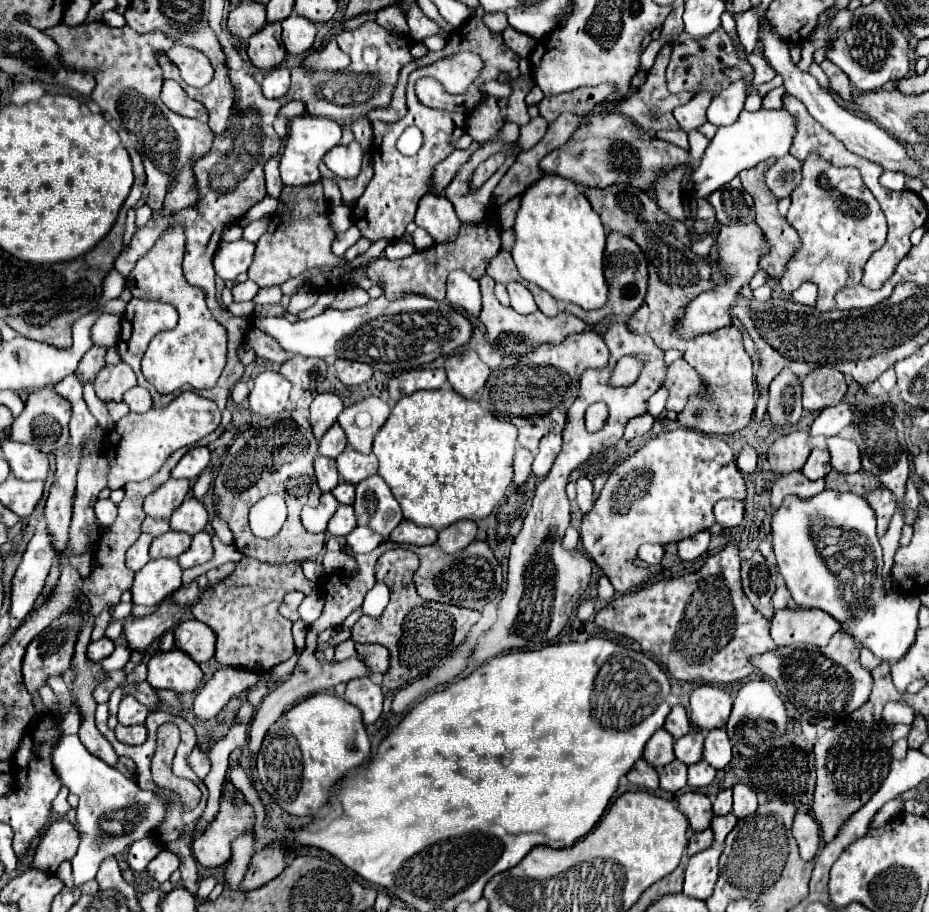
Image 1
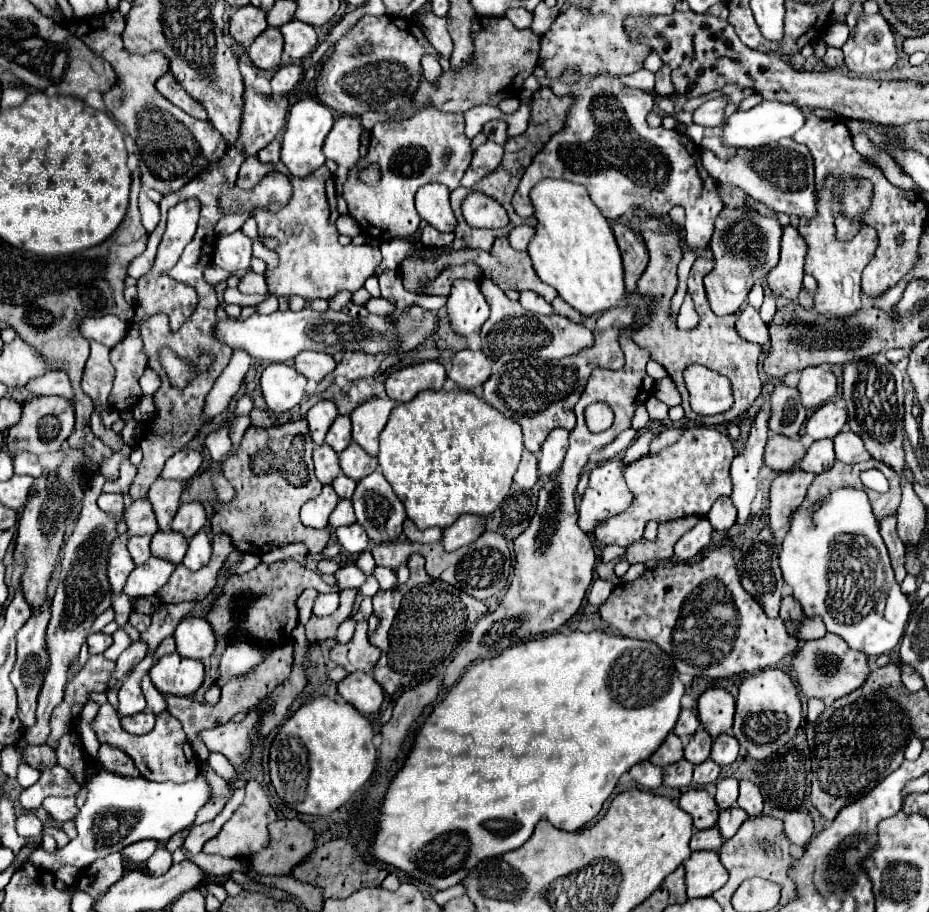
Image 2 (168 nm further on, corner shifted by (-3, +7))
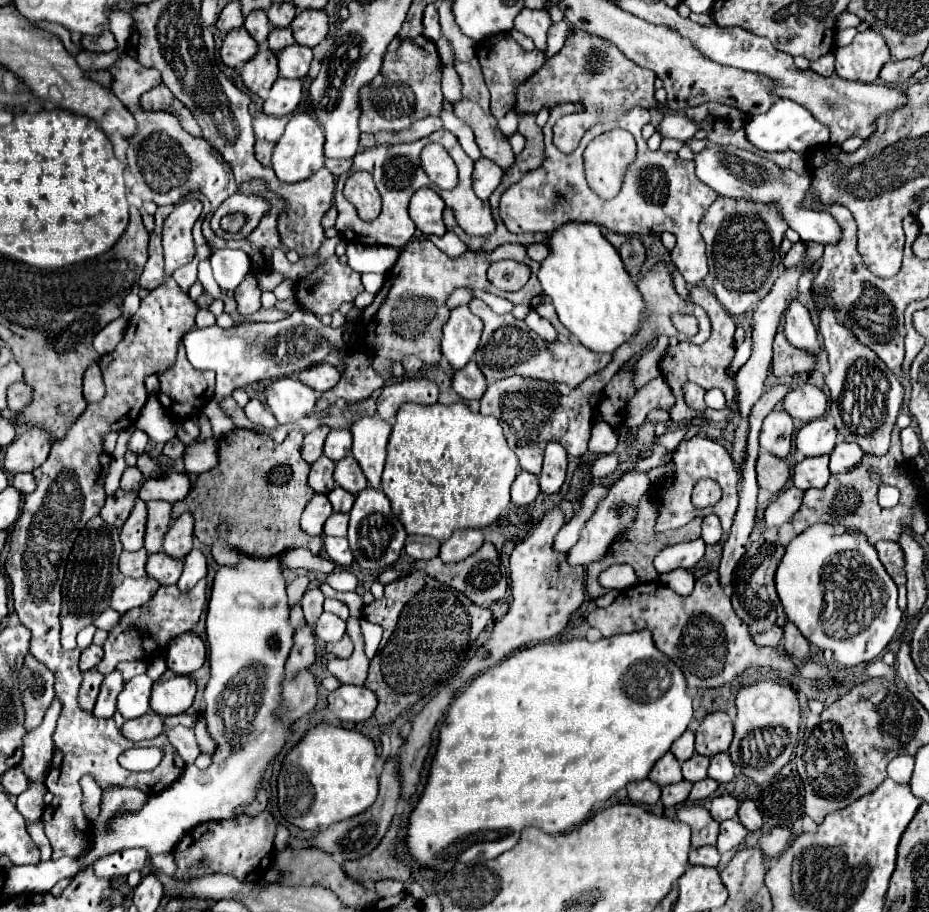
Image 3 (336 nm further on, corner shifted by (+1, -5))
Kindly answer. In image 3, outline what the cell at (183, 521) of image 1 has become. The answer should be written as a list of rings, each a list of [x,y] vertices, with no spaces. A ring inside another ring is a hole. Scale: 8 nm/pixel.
[[[185,512],[177,520],[173,520],[173,524],[165,536],[163,550],[173,558],[183,560],[191,548],[193,548],[193,516],[189,516],[189,512]]]

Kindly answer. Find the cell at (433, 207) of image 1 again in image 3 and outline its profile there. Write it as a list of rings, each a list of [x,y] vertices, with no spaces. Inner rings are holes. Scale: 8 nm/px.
[[[431,188],[417,190],[409,204],[409,216],[423,234],[443,236],[447,232],[441,218],[443,210],[445,210],[445,202]]]

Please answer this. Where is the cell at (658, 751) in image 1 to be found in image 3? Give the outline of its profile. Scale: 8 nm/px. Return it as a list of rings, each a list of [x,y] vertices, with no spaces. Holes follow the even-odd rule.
[[[667,752],[663,758],[657,760],[657,764],[653,766],[653,772],[649,772],[649,780],[653,780],[657,786],[681,782],[683,776],[681,776],[679,760],[671,752]]]

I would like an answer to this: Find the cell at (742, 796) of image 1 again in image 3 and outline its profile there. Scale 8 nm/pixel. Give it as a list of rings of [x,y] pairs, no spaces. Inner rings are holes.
[[[743,800],[741,802],[741,806],[739,806],[739,812],[737,812],[737,818],[739,818],[739,822],[747,828],[747,830],[759,830],[761,828],[761,824],[763,824],[763,820],[761,820],[761,814],[759,814],[759,810],[757,810],[757,806],[755,806],[755,802],[753,800]]]

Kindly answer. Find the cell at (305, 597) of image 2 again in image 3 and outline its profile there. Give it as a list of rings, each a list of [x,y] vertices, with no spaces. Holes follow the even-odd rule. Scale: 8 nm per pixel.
[[[311,588],[305,592],[303,600],[301,600],[301,608],[303,608],[303,614],[305,614],[305,620],[307,624],[313,628],[313,624],[317,622],[317,618],[321,616],[323,612],[323,600],[325,596],[321,594],[319,588]]]

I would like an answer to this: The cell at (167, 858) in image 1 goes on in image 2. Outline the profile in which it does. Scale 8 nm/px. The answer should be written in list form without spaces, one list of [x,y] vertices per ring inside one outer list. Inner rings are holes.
[[[157,848],[157,852],[147,862],[147,872],[153,876],[161,876],[171,868],[171,864],[173,864],[171,852],[167,848]]]

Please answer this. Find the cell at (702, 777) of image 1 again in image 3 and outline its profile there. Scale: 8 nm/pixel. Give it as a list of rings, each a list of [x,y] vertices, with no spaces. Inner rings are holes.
[[[705,778],[705,780],[701,780],[701,782],[695,782],[693,784],[693,790],[691,790],[691,794],[689,794],[689,800],[691,802],[697,802],[697,800],[703,800],[703,798],[707,798],[707,796],[711,796],[715,790],[717,790],[717,782],[715,780],[711,780],[711,778]]]

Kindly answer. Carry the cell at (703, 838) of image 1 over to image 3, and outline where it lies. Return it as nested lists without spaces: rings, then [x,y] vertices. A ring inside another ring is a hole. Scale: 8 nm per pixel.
[[[701,846],[701,848],[693,848],[689,852],[689,864],[697,864],[697,866],[717,866],[721,860],[719,852],[715,846]]]

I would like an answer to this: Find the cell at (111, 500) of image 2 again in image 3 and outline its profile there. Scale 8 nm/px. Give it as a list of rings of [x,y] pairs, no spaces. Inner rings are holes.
[[[117,490],[115,496],[111,496],[111,498],[105,500],[105,504],[103,504],[99,516],[101,516],[105,522],[109,522],[109,524],[113,524],[113,526],[119,528],[119,526],[125,524],[127,516],[129,516],[129,512],[131,512],[133,500],[135,500],[133,494],[127,494],[127,492],[123,492],[123,490]]]

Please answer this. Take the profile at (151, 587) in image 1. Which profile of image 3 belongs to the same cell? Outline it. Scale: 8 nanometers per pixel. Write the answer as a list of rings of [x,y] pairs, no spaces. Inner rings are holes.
[[[143,576],[139,580],[135,578],[125,578],[121,586],[117,586],[113,590],[113,596],[111,596],[111,602],[109,606],[121,614],[129,612],[131,608],[137,608],[137,606],[143,606],[147,604],[155,592],[157,592],[159,584],[157,580],[153,580],[151,576]]]

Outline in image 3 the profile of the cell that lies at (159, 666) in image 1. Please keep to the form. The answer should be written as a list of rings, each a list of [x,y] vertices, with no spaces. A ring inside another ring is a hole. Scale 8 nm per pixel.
[[[165,672],[151,688],[151,710],[159,716],[183,714],[195,698],[197,684],[193,676],[177,676],[175,672]]]

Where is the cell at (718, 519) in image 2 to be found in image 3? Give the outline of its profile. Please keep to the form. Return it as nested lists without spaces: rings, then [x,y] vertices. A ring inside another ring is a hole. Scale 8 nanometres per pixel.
[[[715,514],[703,518],[703,536],[705,544],[717,544],[721,540],[721,520]]]

